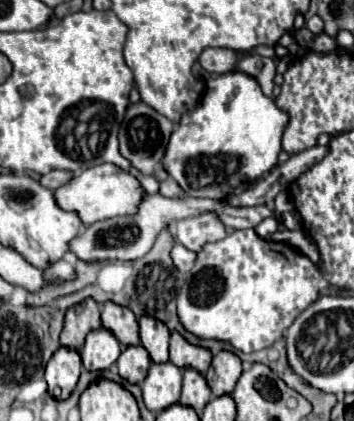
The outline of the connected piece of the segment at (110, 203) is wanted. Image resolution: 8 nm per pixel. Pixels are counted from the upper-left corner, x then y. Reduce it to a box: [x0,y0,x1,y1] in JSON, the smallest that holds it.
[53,164,145,226]

